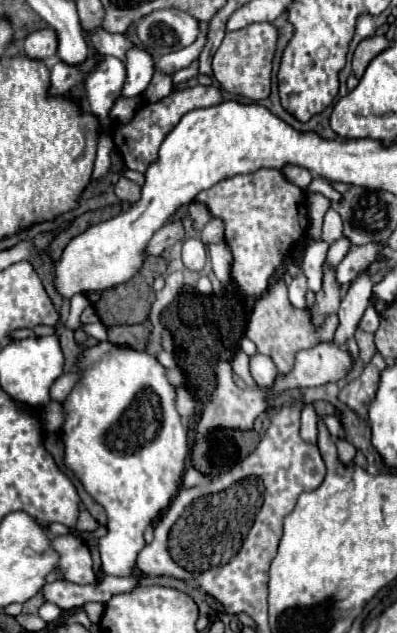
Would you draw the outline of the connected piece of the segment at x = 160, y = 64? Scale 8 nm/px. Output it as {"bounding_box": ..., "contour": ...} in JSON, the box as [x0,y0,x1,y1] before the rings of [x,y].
{"bounding_box":[155,22,207,74],"contour":[[[201,22],[199,38],[191,46],[179,50],[179,52],[171,52],[171,54],[165,54],[165,56],[155,56],[155,68],[165,72],[165,74],[173,74],[173,72],[189,66],[201,54],[203,44],[205,44],[205,34],[207,34],[207,24]]]}

